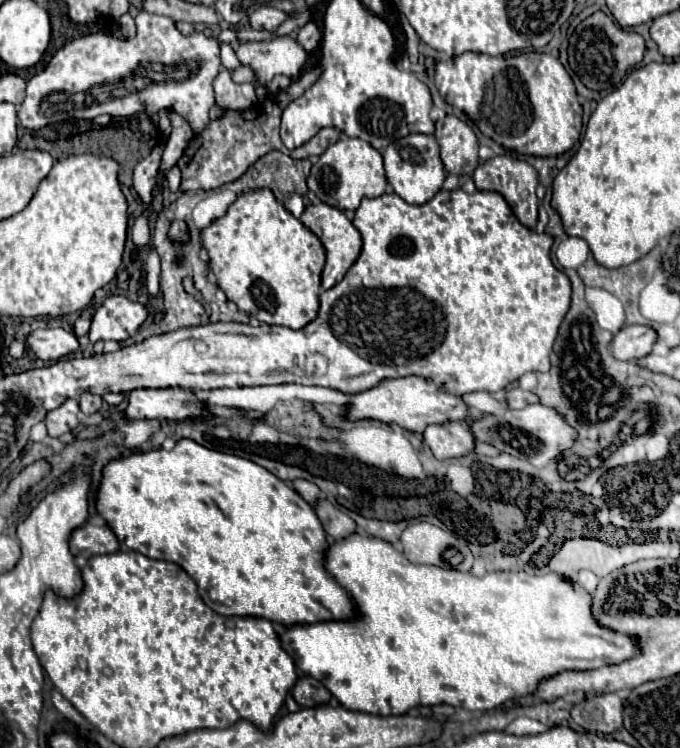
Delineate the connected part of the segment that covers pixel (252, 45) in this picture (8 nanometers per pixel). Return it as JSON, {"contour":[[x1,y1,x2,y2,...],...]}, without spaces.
{"contour":[[288,35,274,37,270,41,246,41,236,49,242,65,256,71,258,83,268,85,274,75,286,75,296,79,306,63,306,51,300,43]]}

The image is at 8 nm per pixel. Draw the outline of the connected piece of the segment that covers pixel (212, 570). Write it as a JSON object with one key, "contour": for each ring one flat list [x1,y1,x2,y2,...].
{"contour":[[192,439,176,441,174,449,170,449,170,451,160,447,160,449,146,451,146,453,132,453,128,457,112,459,102,469,100,487,96,493,96,509,122,545,126,545,128,549,138,551,150,559,174,561,176,565,180,565,196,581,198,593,204,599,204,603,220,615,228,615,228,617,230,615,238,615,238,617,252,615,252,617,264,617,268,621,276,621,280,625,292,625,292,621,324,621,324,617,354,617,354,609,352,609,352,601,350,601,348,593,344,593,344,589,340,589,340,585,336,585,336,581,332,581,332,577,328,577,328,573,324,573,324,565,320,565,320,549,324,549,324,545,328,545,328,543,326,543,324,529,322,529,320,519,316,517,314,509,292,487,288,487,276,475,268,473,268,469,256,465,250,459,228,455,228,453,214,451,214,449,206,449]]}

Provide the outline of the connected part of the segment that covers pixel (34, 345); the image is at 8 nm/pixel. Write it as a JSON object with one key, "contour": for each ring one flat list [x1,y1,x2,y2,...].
{"contour":[[62,327,34,329,26,337,26,345,42,361,58,361,74,351,78,351,78,339,74,333,64,331]]}

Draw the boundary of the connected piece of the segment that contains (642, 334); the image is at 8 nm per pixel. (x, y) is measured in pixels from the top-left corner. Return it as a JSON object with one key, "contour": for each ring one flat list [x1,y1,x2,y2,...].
{"contour":[[626,325,614,333,610,341,612,355,620,361,636,361,650,353,658,335,652,327,646,325]]}

